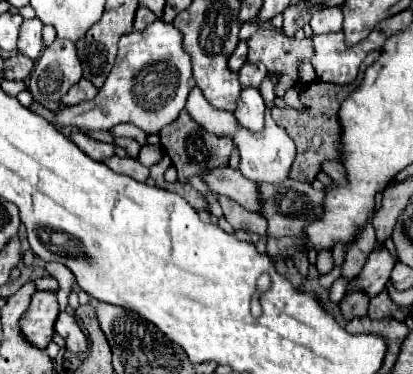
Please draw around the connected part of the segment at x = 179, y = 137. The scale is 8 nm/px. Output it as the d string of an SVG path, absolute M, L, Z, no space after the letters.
M186 110L180 112L176 122L164 126L158 132L158 136L160 136L160 144L164 146L166 154L172 158L172 162L178 170L178 182L182 182L182 184L188 184L188 180L194 176L204 178L212 170L228 166L228 158L234 152L232 138L220 138L220 136L208 134L206 130L200 130L200 126L194 126L194 122L188 118Z

